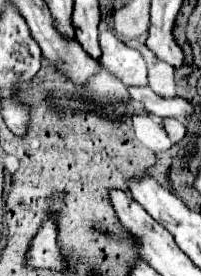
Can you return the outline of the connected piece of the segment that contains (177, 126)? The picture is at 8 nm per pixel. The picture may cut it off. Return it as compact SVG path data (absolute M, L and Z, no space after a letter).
M165 117L163 119L163 129L167 131L167 135L169 135L169 139L173 143L181 141L183 135L185 135L185 123L181 119L177 119L177 117Z

